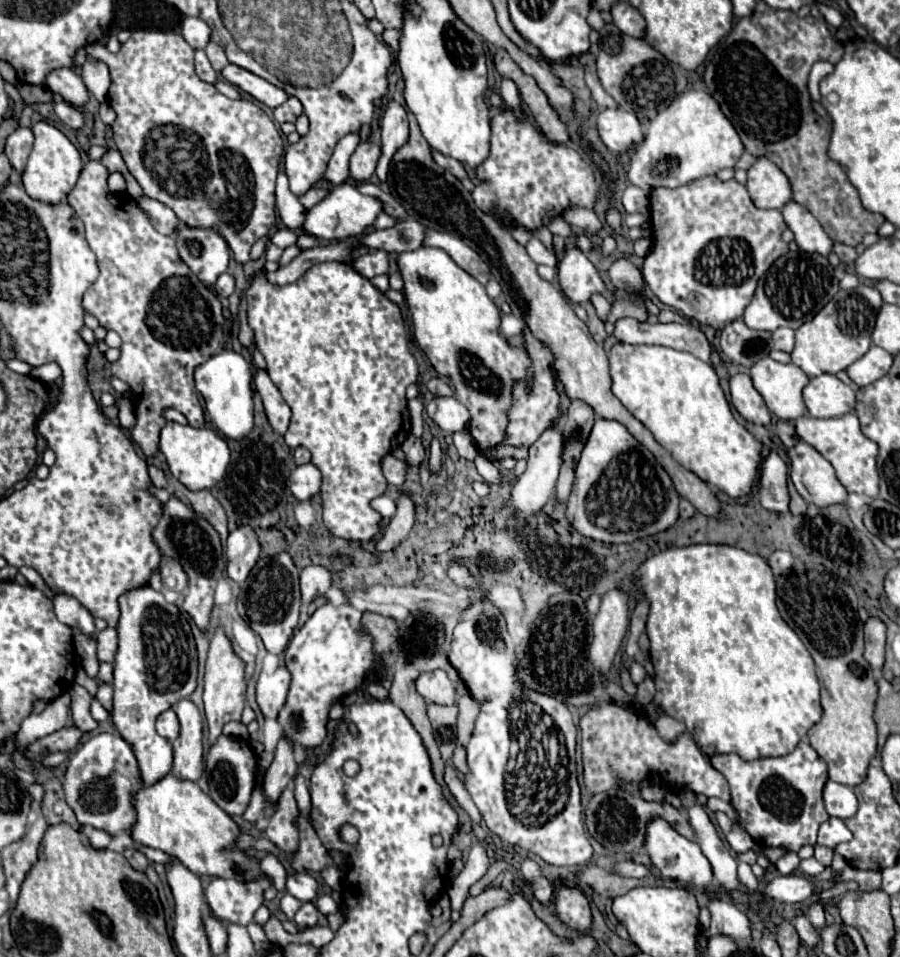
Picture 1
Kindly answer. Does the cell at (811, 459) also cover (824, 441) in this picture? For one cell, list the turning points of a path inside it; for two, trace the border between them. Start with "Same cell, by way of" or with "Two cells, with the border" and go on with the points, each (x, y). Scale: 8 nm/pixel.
Two cells, with the border (799, 440), (812, 445), (822, 457), (825, 457), (832, 463), (836, 477), (838, 477), (840, 483), (844, 485), (849, 494)

